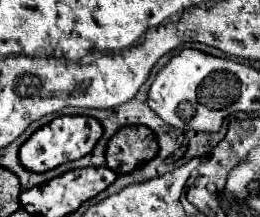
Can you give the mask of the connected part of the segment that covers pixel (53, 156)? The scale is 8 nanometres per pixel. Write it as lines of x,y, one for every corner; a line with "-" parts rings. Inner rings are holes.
71,115
71,117
57,117
51,123
43,125
41,129
37,129
19,149
19,161
23,167
27,167
27,171
31,173
43,173
49,169
55,169
57,165
65,163
65,161
75,161
85,157
95,143
101,139
101,125
99,121
91,119
91,117
81,117
81,115

